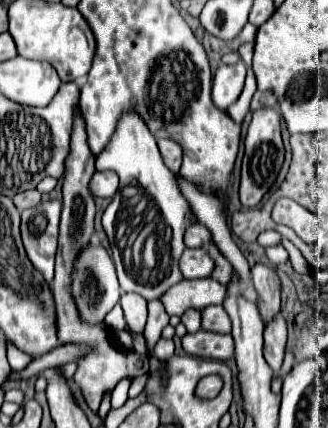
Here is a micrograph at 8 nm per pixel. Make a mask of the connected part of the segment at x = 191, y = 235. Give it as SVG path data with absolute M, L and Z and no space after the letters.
M193 224L191 228L187 228L183 240L187 248L199 248L211 240L211 232L203 224Z

